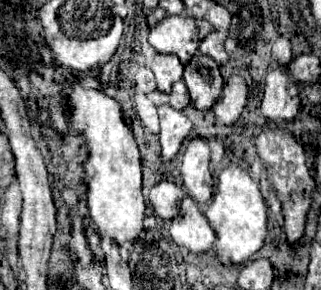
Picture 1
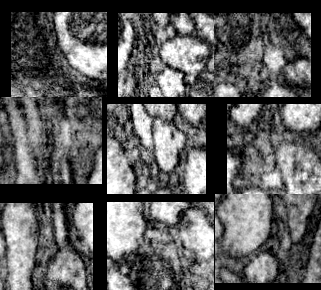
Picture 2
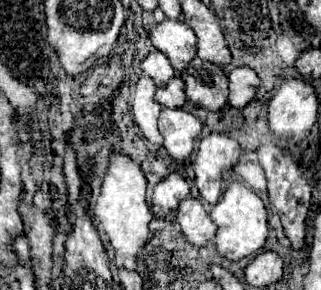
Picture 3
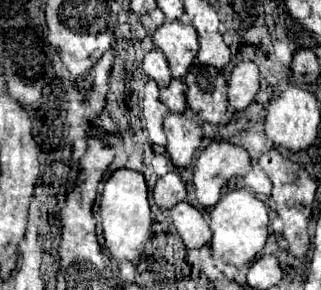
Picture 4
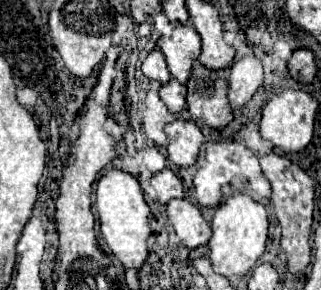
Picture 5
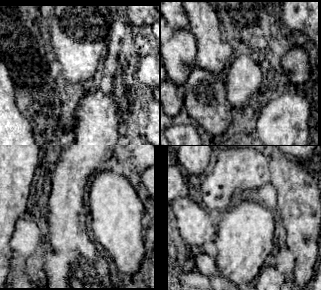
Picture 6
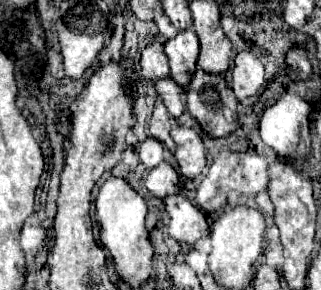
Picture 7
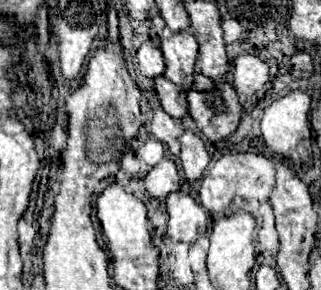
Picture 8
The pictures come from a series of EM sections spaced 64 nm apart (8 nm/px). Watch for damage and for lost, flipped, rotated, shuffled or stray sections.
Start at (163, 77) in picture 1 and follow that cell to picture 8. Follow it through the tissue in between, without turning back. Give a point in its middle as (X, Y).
(151, 62)

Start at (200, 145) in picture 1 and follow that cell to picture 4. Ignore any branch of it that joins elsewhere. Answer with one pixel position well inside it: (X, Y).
(219, 162)

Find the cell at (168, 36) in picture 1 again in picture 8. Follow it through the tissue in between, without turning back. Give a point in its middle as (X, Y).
(181, 53)

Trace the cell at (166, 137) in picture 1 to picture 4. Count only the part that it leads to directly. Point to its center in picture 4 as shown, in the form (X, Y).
(184, 138)

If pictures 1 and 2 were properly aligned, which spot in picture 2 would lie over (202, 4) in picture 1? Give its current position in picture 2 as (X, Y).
(211, 25)

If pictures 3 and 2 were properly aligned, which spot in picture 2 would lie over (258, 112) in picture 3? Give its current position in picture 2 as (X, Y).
(269, 122)

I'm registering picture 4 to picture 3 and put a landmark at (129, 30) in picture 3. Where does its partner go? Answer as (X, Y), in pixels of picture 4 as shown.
(126, 32)

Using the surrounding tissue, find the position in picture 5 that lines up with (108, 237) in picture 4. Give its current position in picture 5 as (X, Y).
(108, 235)

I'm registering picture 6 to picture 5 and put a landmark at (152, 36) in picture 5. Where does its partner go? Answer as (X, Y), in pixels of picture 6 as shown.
(150, 42)

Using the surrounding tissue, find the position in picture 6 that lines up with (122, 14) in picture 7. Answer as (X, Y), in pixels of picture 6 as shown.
(120, 20)

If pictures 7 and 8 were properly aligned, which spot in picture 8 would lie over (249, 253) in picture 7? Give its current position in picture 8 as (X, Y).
(247, 253)

